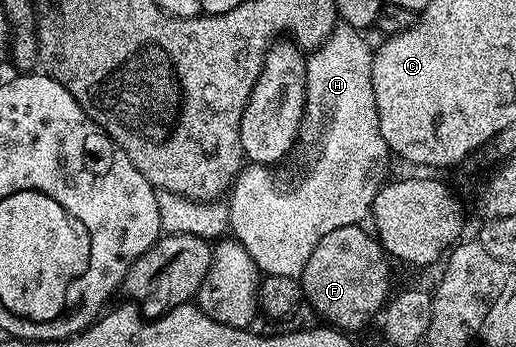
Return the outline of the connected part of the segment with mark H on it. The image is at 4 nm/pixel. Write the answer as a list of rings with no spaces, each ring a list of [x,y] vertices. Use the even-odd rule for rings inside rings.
[[[338,22],[305,61],[304,123],[317,127],[317,153],[305,177],[290,188],[280,188],[269,177],[268,167],[245,166],[227,193],[228,231],[247,250],[258,273],[300,277],[323,234],[331,234],[339,226],[360,225],[361,219],[370,215],[372,200],[383,180],[381,167],[387,149],[379,130],[371,82],[374,49],[361,36],[358,29]]]

